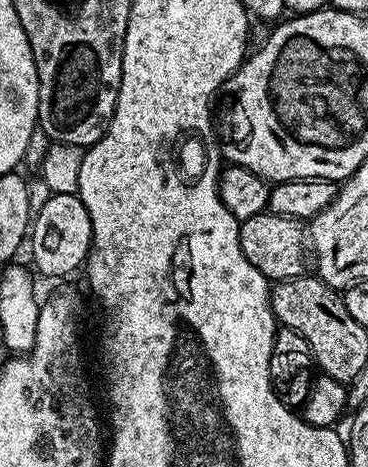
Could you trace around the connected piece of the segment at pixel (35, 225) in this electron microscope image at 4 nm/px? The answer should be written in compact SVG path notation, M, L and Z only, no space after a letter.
M55 193L45 198L32 217L31 231L27 236L27 248L33 251L32 267L37 267L45 276L69 276L89 258L89 248L93 245L91 218L87 206L83 206L76 194Z

